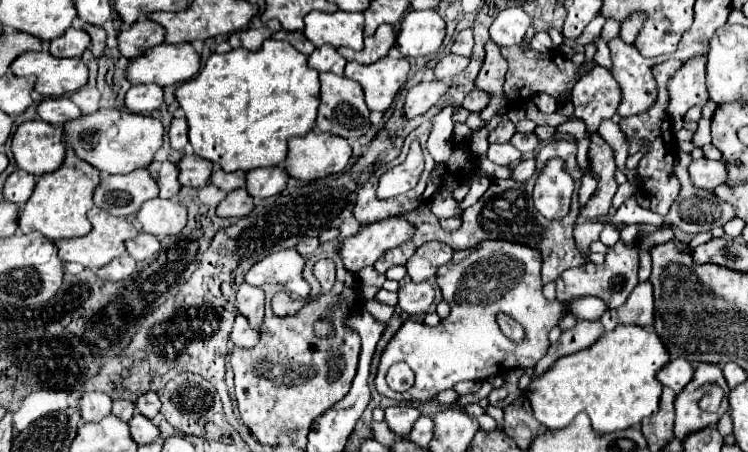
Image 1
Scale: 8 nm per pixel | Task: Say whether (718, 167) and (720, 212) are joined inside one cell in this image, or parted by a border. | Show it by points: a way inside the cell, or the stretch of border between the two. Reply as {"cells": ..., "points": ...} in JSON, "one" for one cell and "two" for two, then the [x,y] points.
{"cells":"two","points":[[692,160],[692,163],[689,165],[688,172],[689,177],[693,182],[693,185],[697,186],[697,189],[706,189],[709,191],[713,191]]}

